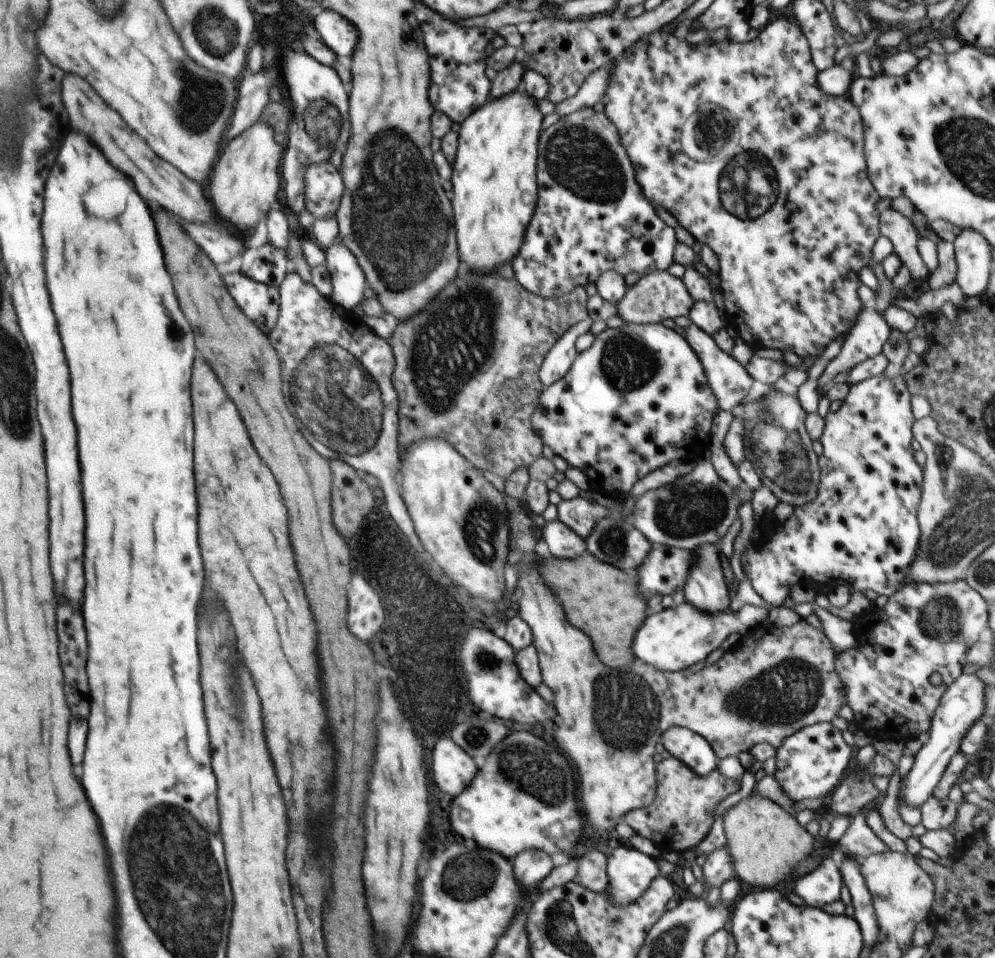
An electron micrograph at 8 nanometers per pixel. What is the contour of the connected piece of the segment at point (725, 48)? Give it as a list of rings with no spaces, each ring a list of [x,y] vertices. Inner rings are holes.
[[[790,17],[770,20],[766,26],[760,28],[758,37],[746,43],[732,43],[727,38],[720,43],[705,40],[698,45],[690,45],[686,40],[683,42],[675,38],[672,33],[657,31],[638,40],[624,55],[614,61],[610,85],[601,101],[604,104],[603,114],[618,130],[621,144],[635,168],[636,181],[642,188],[643,194],[654,207],[665,208],[696,241],[708,246],[718,256],[720,290],[724,299],[727,326],[732,326],[739,338],[752,350],[773,348],[779,351],[791,350],[798,357],[810,355],[820,357],[832,340],[843,333],[848,334],[864,306],[857,296],[857,289],[862,284],[858,278],[858,271],[870,267],[872,247],[876,239],[881,236],[879,211],[876,209],[876,202],[880,196],[867,176],[867,165],[863,154],[863,121],[856,106],[849,102],[847,96],[827,96],[819,90],[818,74],[819,71],[811,60],[808,42]],[[762,154],[772,164],[778,183],[774,177],[770,184],[763,168],[762,171],[744,168],[744,164],[760,164],[756,161],[760,160],[757,157]]]

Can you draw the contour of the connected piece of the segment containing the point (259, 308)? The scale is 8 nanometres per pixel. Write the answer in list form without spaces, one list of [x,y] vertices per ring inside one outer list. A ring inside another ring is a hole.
[[[242,272],[226,274],[224,280],[227,281],[236,304],[255,321],[255,325],[264,334],[268,334],[276,326],[280,314],[278,287],[254,282]]]

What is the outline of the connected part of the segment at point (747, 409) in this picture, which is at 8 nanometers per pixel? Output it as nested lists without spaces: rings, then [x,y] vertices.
[[[773,388],[769,394],[757,400],[744,402],[735,415],[739,413],[744,414],[745,434],[754,442],[754,454],[761,460],[760,468],[765,475],[760,474],[761,484],[776,495],[779,503],[786,502],[794,508],[815,500],[821,474],[819,457],[814,452],[813,441],[806,431],[804,420],[807,413],[803,410],[799,398]]]

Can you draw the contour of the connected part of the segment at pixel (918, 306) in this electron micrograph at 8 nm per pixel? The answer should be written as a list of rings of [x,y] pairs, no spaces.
[[[956,282],[938,289],[929,289],[916,299],[896,297],[892,305],[910,312],[917,320],[936,315],[946,302],[953,303],[958,308],[964,308],[966,296]]]

